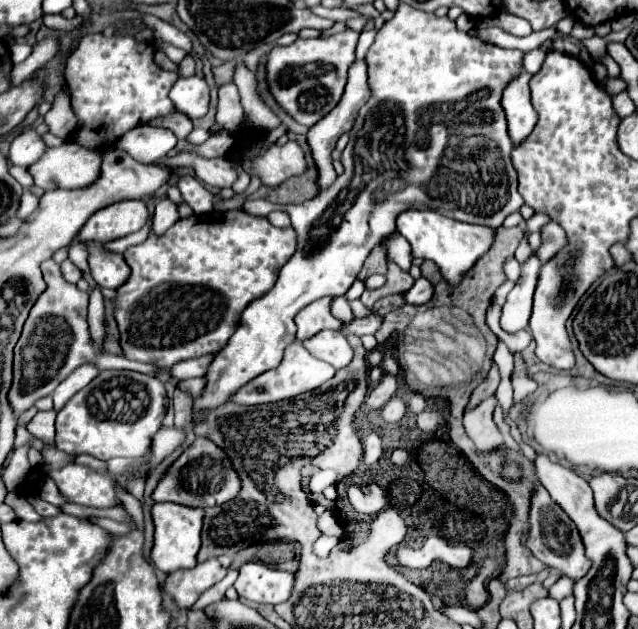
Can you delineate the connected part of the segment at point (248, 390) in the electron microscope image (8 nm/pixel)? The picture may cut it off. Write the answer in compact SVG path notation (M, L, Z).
M293 342L287 346L279 368L253 378L249 384L245 384L245 388L241 388L241 392L237 392L237 396L233 396L233 402L237 402L237 404L267 404L267 402L287 400L287 398L293 398L303 392L319 388L323 382L331 380L335 374L337 374L337 368L311 356L301 342Z

